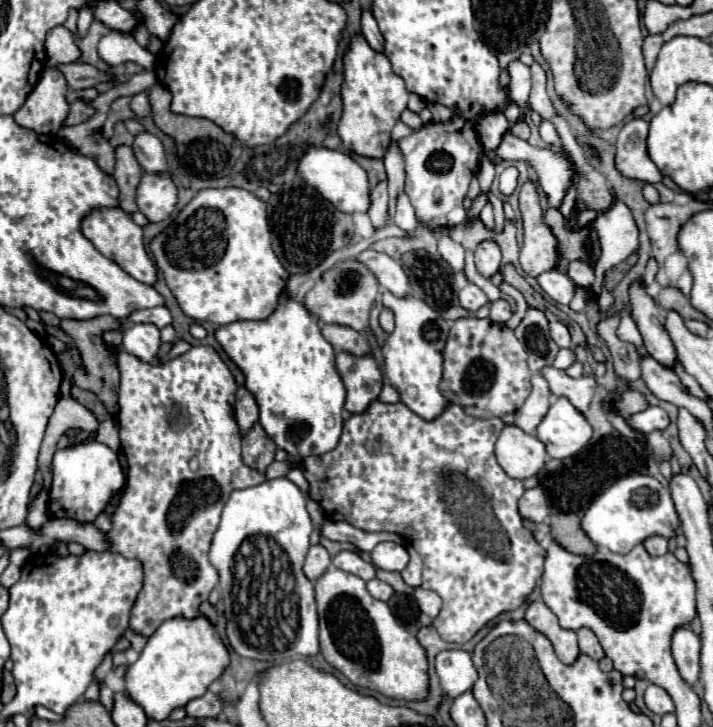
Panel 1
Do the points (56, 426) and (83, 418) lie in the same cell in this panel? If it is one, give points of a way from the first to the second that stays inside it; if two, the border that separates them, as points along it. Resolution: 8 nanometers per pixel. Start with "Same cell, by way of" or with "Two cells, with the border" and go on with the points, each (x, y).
Same cell, by way of (69, 419)

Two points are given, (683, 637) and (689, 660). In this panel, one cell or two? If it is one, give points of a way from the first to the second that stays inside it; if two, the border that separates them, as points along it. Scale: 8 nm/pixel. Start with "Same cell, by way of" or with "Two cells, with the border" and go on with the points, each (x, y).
Same cell, by way of (693, 649)

